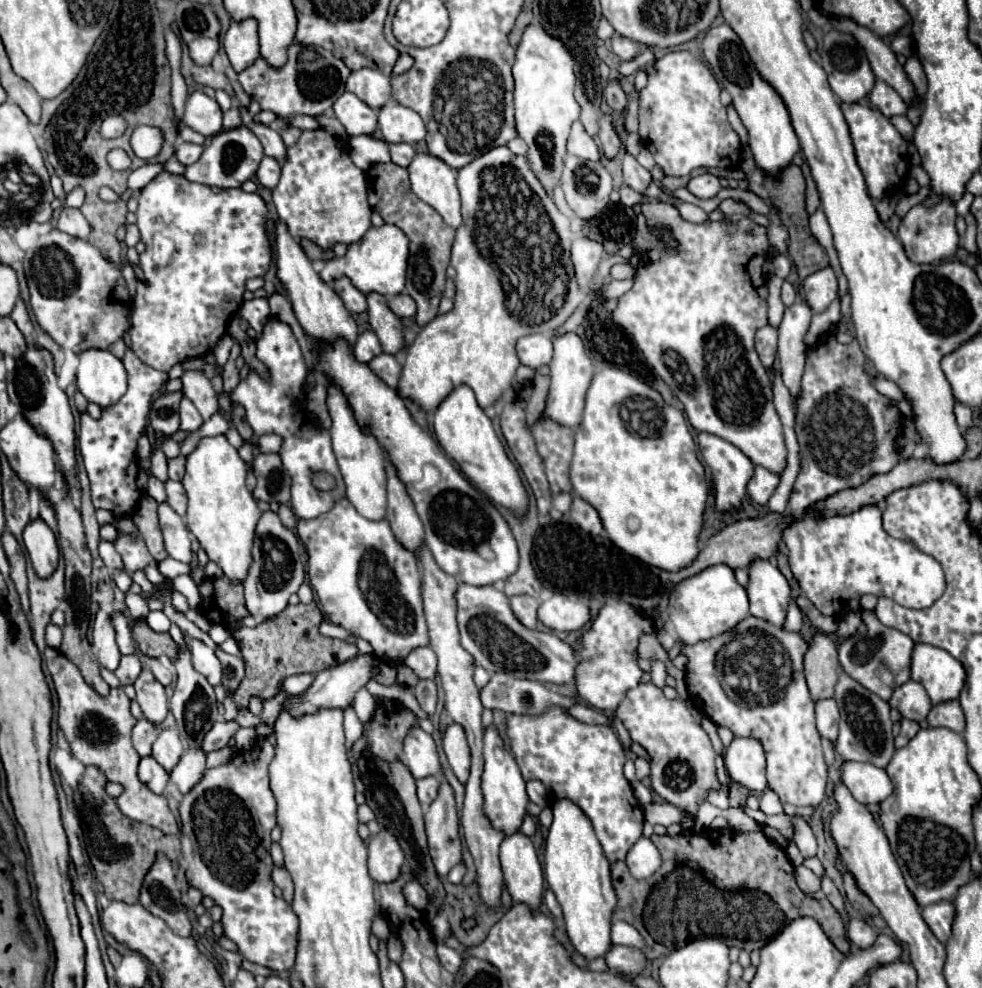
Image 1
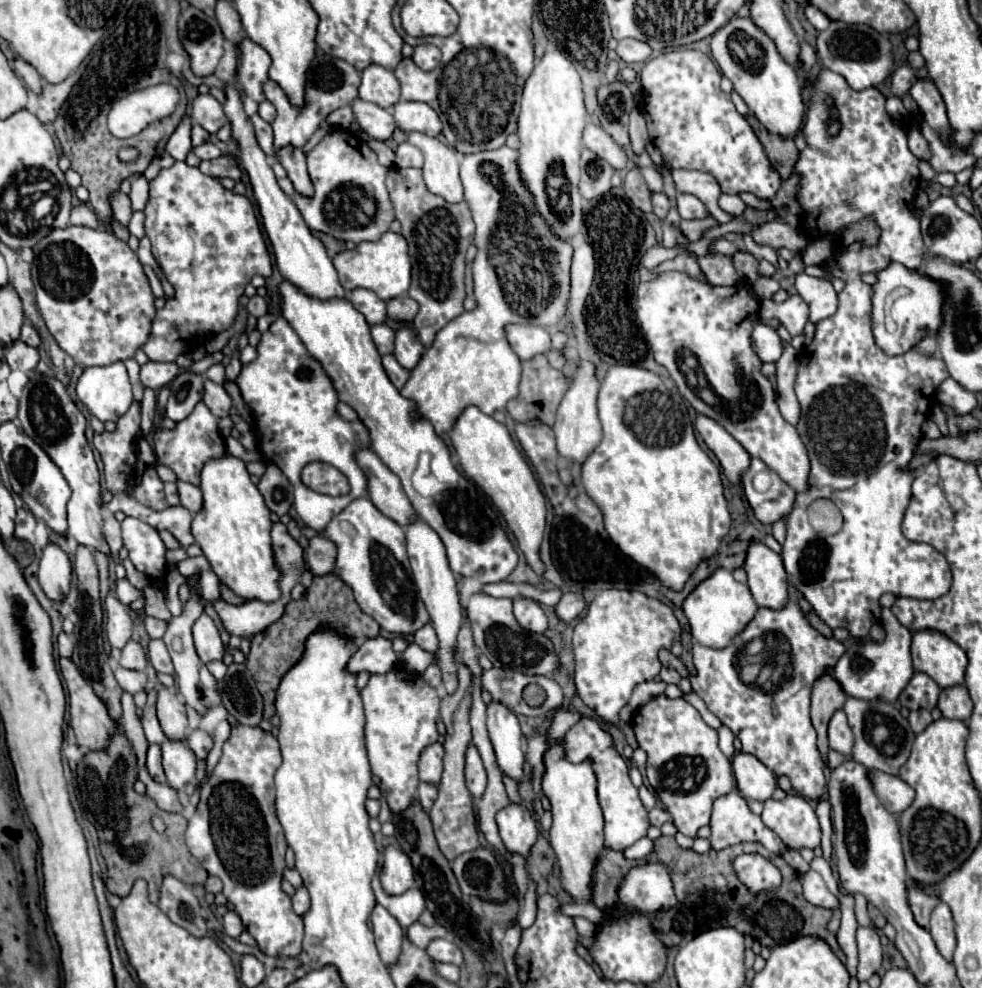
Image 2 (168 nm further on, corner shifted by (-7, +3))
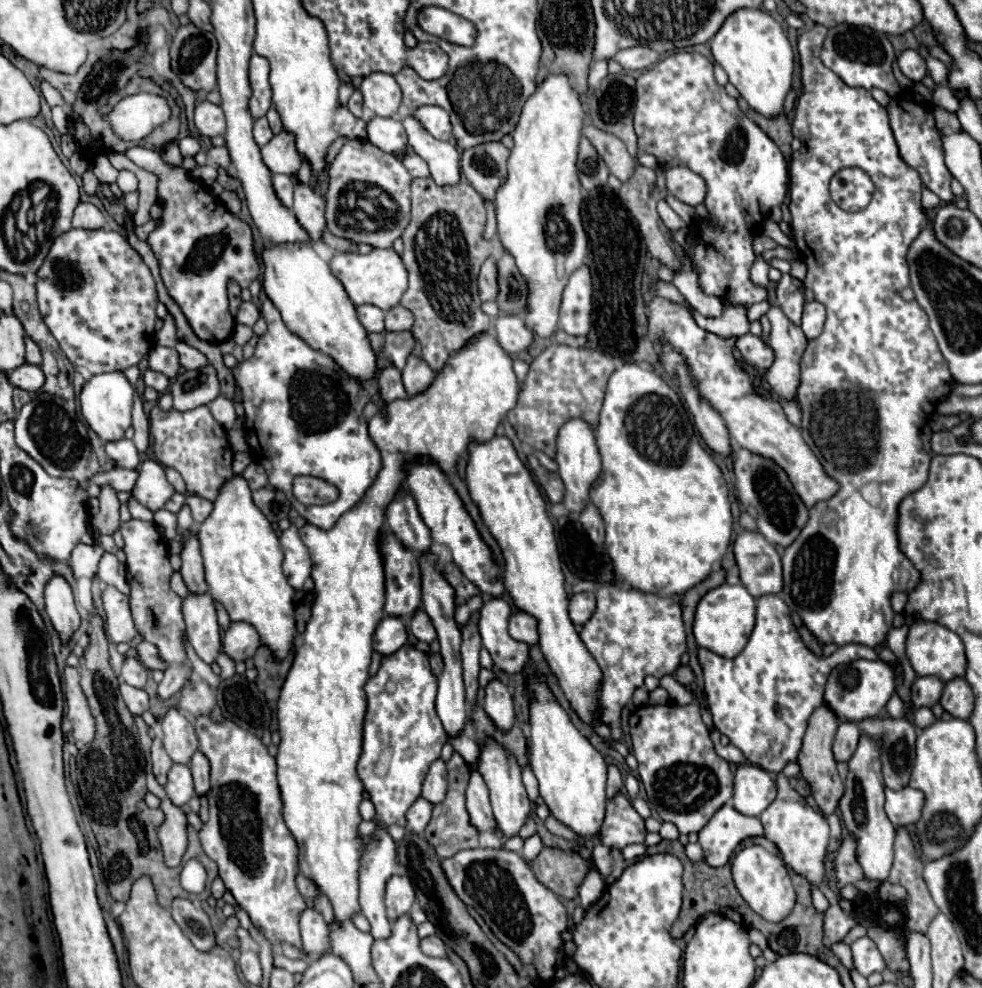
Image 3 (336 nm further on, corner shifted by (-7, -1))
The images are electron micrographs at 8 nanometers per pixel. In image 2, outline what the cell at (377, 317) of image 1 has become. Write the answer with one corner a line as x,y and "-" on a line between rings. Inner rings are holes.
402,327
396,333
396,349
394,349
394,357
398,359
398,363
402,363
402,367
412,371
418,365
422,353
424,353
424,345
416,341
414,331
408,327

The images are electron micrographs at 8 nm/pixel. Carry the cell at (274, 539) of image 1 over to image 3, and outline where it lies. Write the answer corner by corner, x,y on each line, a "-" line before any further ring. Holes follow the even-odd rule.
246,621
230,623
230,627
224,631
222,651
228,653
234,661
244,661
252,657
258,647
260,647
260,635
256,627

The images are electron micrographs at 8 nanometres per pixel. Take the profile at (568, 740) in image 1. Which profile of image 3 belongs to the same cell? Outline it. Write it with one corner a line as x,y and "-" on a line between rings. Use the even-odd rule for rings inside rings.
616,793
606,803
606,819
598,837
608,849
624,849
626,845
642,843
646,839
644,819
636,813
624,793

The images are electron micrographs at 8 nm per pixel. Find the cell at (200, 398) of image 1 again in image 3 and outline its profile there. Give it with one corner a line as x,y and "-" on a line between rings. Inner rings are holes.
218,395
208,407
210,407
214,419
216,419
226,431
232,429
234,421
236,421
236,413
234,413
234,403
232,403
230,399
226,399
224,395

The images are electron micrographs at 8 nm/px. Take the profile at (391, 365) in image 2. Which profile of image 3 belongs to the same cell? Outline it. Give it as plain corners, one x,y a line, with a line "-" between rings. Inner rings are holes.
384,367
378,375
378,385
380,385
380,397
390,403
394,399
404,399
408,397
404,385
402,385
402,377
400,371
396,367

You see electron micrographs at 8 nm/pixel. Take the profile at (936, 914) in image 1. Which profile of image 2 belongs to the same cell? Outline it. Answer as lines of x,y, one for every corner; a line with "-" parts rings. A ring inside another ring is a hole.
938,903
938,907
934,907
932,919
930,919
930,935
932,935
940,955
946,961
952,961
954,947
956,947
956,935
954,935
952,913
946,907
946,903

